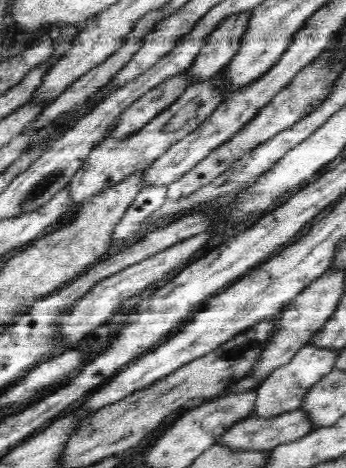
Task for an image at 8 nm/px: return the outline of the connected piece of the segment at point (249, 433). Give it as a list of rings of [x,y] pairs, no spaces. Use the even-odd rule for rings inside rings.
[[[301,410],[271,418],[252,415],[226,429],[216,444],[244,451],[270,450],[280,444],[296,441],[315,429],[312,420],[308,420],[308,416]]]

